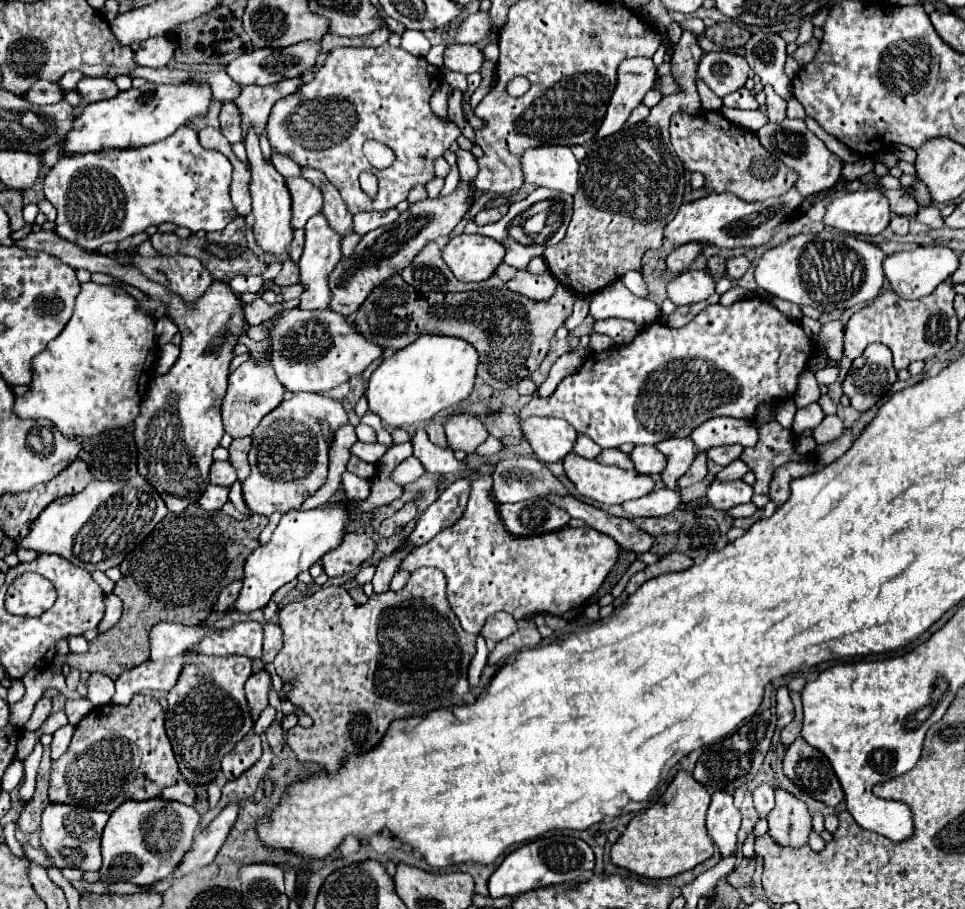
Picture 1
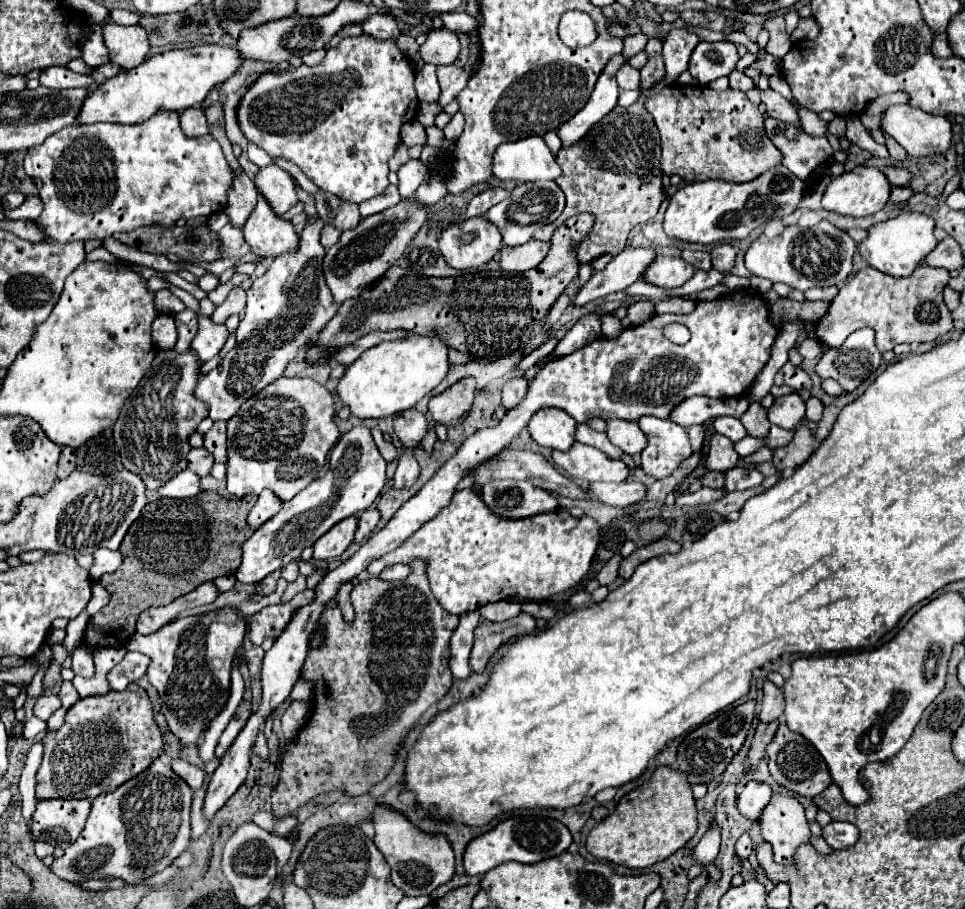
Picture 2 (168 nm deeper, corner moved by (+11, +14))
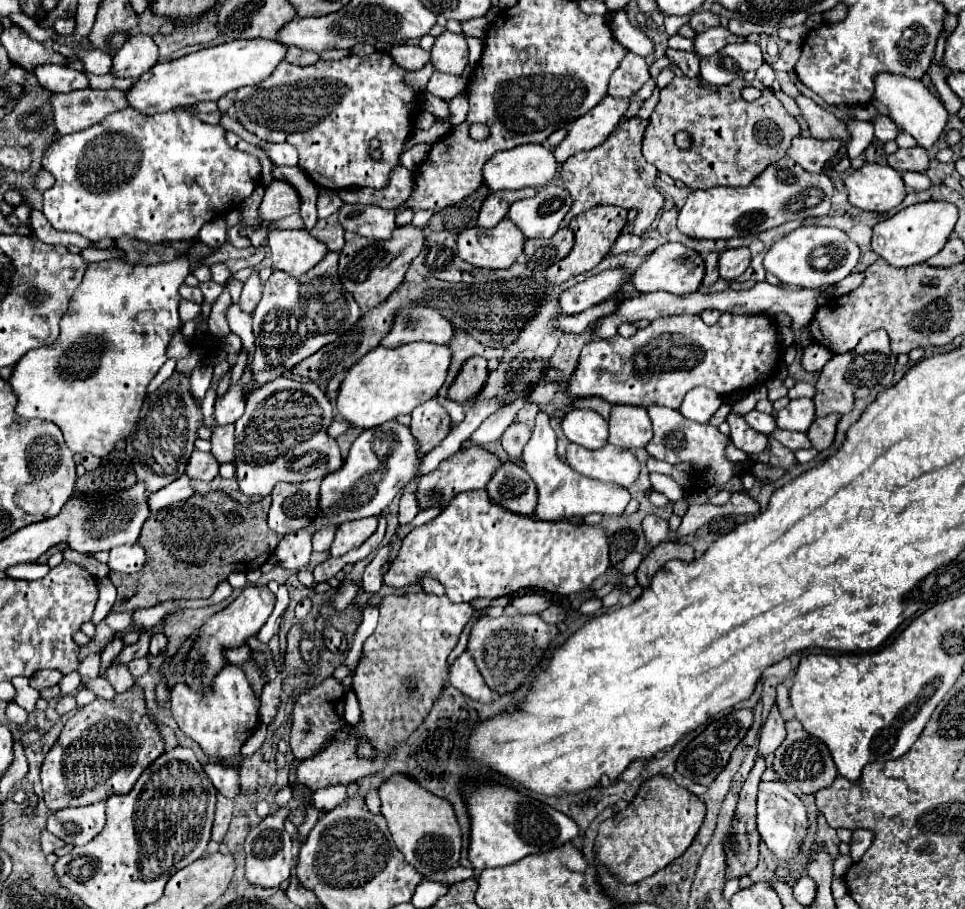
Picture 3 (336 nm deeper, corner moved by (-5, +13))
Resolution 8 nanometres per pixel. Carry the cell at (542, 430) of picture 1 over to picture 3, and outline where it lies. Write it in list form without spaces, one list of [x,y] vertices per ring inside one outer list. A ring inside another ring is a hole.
[[[574,408],[562,420],[562,430],[570,442],[588,450],[598,450],[608,444],[608,422],[592,410]]]

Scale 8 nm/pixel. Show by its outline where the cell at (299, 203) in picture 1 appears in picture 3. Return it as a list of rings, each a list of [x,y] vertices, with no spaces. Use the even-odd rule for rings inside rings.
[[[274,180],[266,188],[266,194],[260,202],[258,216],[262,222],[276,222],[284,216],[296,214],[298,210],[300,210],[300,196],[296,194],[296,190],[288,186],[288,182]]]

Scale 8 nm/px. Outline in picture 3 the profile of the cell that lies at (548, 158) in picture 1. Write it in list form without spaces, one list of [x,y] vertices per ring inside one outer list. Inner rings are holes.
[[[542,144],[516,146],[516,150],[504,150],[500,154],[494,154],[484,164],[484,186],[490,192],[498,192],[498,190],[520,190],[524,186],[540,188],[540,186],[548,184],[554,178],[556,168],[558,168],[558,162],[556,162],[552,150],[548,150],[546,146],[542,146]]]

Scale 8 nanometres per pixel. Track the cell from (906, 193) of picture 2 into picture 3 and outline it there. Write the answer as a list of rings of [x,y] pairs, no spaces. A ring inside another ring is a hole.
[[[902,172],[902,180],[912,190],[926,190],[932,184],[924,172]]]

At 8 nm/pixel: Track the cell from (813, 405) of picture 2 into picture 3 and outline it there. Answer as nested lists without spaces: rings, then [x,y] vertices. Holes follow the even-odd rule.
[[[874,330],[872,334],[866,334],[856,350],[850,350],[848,354],[834,354],[828,364],[822,368],[820,378],[816,382],[816,396],[814,406],[816,406],[816,416],[828,416],[832,412],[846,414],[854,408],[854,392],[860,386],[874,388],[876,384],[880,386],[890,386],[892,376],[894,376],[894,366],[896,366],[896,356],[890,350],[888,334],[884,330]]]

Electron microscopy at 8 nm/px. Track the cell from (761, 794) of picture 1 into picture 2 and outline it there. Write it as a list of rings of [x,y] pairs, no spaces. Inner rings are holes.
[[[748,781],[738,793],[738,811],[748,819],[756,821],[762,809],[768,805],[772,797],[772,789],[764,781]]]

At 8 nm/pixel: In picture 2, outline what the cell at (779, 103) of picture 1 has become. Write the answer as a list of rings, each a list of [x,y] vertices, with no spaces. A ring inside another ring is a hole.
[[[772,89],[762,91],[762,103],[766,105],[766,115],[770,115],[774,119],[780,119],[784,123],[790,123],[790,125],[800,125],[800,119],[796,115],[794,107],[780,93],[776,93]]]

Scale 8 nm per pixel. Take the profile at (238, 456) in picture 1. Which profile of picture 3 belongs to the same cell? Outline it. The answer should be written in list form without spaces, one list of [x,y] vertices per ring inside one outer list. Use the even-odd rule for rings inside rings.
[[[234,424],[212,428],[212,456],[222,462],[234,462]]]

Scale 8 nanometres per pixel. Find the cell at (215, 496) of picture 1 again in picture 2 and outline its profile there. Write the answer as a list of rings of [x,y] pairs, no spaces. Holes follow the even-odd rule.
[[[190,469],[180,471],[168,485],[158,489],[160,497],[174,497],[174,499],[184,499],[184,497],[196,497],[200,493],[200,477],[192,473]]]

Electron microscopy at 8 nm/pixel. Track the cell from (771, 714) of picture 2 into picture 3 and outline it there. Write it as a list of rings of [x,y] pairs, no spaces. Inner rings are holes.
[[[774,706],[766,724],[762,726],[762,734],[760,734],[760,744],[758,744],[758,756],[762,758],[772,758],[774,750],[784,742],[786,738],[786,730],[784,730],[784,720],[778,712],[778,708]]]

